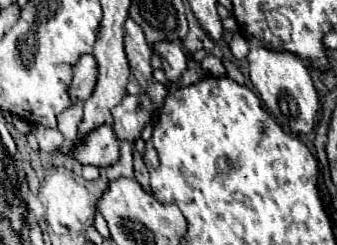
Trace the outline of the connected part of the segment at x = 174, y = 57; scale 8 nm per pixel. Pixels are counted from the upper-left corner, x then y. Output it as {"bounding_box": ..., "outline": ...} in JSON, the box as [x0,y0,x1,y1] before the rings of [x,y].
{"bounding_box":[153,41,187,83],"outline":[[[161,41],[153,45],[153,53],[161,57],[163,61],[163,71],[169,79],[169,83],[179,81],[181,73],[187,69],[187,55],[183,51],[181,43],[171,43],[171,41]]]}

